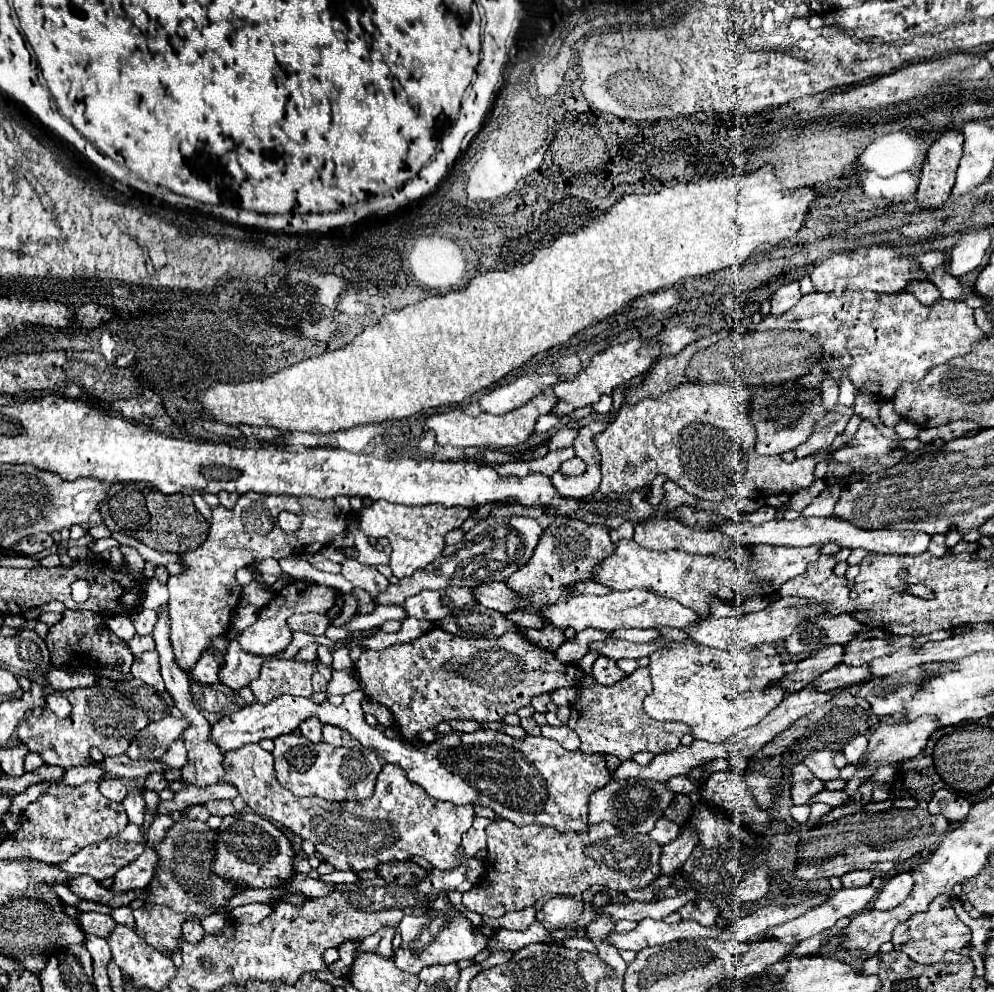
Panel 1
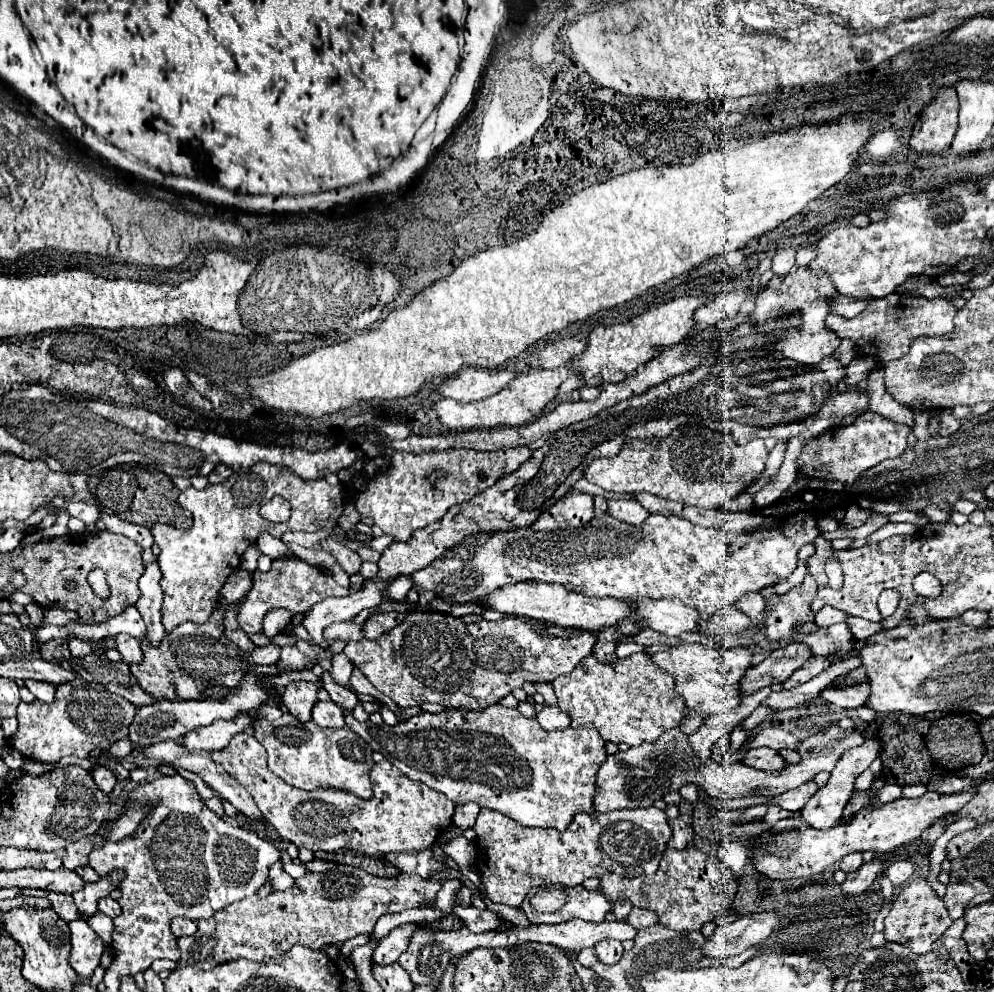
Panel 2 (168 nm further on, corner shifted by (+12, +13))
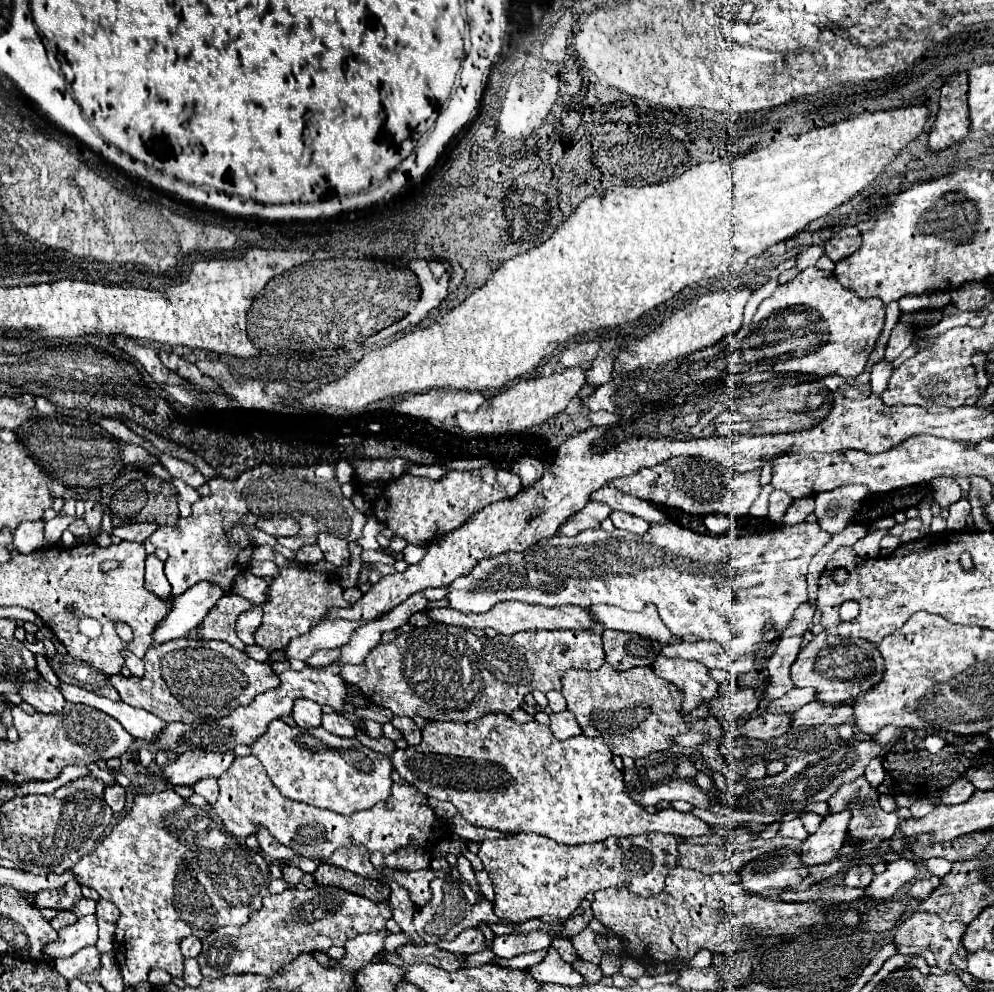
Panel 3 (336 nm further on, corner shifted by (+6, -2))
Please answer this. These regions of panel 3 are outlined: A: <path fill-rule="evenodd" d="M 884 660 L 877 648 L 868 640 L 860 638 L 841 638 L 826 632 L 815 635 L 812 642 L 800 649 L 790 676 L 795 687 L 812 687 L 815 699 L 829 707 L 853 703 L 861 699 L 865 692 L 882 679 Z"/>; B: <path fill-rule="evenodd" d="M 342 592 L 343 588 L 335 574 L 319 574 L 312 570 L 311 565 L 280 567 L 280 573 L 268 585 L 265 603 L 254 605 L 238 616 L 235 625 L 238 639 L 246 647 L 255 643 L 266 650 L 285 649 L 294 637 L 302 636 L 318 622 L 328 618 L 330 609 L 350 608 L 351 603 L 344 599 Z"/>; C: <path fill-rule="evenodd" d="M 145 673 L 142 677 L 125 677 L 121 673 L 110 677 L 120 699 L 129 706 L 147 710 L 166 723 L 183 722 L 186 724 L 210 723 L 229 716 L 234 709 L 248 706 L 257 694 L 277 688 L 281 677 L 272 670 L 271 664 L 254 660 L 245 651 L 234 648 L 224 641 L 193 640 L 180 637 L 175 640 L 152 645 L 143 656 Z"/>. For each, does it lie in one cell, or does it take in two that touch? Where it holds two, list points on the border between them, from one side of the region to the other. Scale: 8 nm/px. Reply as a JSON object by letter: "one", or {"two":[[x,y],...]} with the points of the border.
{"A":"one","B":{"two":[[261,605],[261,619],[253,632],[255,642]]},"C":"one"}

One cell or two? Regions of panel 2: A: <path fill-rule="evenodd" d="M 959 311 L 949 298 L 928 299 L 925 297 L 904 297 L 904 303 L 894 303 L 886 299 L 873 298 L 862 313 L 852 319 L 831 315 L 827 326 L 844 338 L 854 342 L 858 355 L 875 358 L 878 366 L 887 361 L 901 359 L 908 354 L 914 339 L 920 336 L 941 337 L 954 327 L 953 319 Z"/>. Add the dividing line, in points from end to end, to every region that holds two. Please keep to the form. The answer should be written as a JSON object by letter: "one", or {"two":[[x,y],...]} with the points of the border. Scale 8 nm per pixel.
{"A":"one"}

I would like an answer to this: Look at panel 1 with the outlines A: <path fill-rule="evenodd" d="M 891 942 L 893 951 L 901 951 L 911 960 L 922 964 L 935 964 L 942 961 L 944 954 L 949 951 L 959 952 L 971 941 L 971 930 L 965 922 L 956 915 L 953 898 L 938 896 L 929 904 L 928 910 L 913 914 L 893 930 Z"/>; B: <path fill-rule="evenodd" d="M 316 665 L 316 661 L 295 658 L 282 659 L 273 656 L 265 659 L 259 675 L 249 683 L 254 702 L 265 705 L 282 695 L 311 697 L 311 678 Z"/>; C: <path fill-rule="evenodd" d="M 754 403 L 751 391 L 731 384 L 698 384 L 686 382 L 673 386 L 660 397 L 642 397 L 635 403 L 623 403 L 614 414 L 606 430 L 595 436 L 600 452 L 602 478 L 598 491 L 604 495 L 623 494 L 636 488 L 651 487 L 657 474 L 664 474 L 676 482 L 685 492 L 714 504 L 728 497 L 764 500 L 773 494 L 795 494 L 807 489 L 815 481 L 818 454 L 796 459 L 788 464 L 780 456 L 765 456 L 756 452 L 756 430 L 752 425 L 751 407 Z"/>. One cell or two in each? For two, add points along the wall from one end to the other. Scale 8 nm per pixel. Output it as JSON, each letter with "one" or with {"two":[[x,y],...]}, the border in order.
{"A":"one","B":"one","C":"one"}

